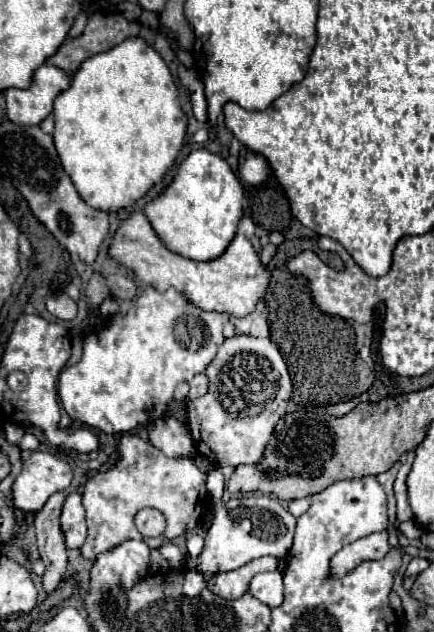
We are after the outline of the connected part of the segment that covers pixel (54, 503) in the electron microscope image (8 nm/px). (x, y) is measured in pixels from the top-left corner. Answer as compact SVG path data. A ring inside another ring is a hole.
M64 491L54 493L36 515L38 551L46 565L46 571L42 575L42 587L46 593L52 593L60 585L68 565L64 535L60 529L60 513L62 513L64 499L66 499Z

